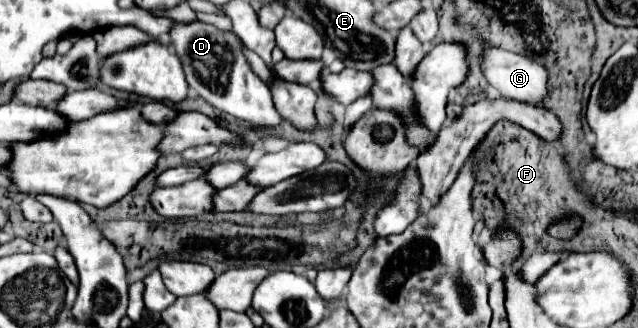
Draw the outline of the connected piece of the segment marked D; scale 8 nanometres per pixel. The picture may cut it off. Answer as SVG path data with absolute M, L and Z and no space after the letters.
M200 20L192 24L176 22L170 40L176 56L184 66L188 86L196 90L206 102L226 114L232 114L240 120L248 120L252 128L262 132L272 132L280 126L282 118L274 108L272 94L268 86L260 82L256 74L252 74L252 68L246 64L246 58L242 54L242 40L234 32L224 34L218 28Z

